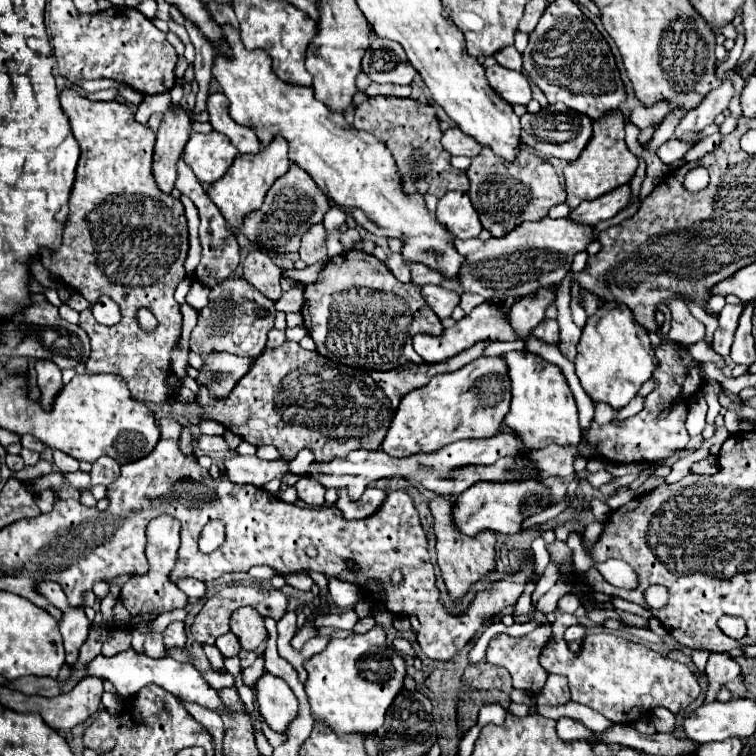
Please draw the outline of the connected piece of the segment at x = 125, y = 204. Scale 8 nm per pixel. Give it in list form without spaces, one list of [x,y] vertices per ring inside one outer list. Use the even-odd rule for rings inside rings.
[[[64,89],[60,95],[62,109],[70,121],[72,135],[80,145],[80,161],[76,171],[74,193],[70,195],[70,217],[62,235],[62,247],[58,253],[42,253],[42,265],[54,273],[62,283],[78,291],[86,301],[96,303],[98,295],[108,295],[120,307],[122,321],[106,327],[100,325],[92,311],[86,309],[80,313],[78,327],[84,329],[90,337],[92,353],[86,361],[86,373],[114,373],[120,375],[132,399],[144,403],[164,403],[170,401],[170,385],[166,377],[170,377],[170,351],[176,349],[180,339],[182,315],[180,307],[174,301],[174,291],[180,281],[186,277],[184,261],[188,255],[188,225],[184,217],[184,207],[172,195],[166,195],[158,189],[152,175],[152,153],[156,133],[140,125],[134,119],[134,113],[128,105],[118,101],[88,101],[72,89]],[[146,307],[158,319],[158,327],[154,331],[146,331],[136,321],[138,309]]]

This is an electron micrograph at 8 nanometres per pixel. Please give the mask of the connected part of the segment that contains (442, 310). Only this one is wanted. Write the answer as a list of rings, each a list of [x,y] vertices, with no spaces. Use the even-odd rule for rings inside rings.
[[[424,285],[422,287],[422,297],[426,299],[428,307],[440,317],[450,317],[452,309],[460,303],[460,295],[456,291],[450,291],[440,285]]]

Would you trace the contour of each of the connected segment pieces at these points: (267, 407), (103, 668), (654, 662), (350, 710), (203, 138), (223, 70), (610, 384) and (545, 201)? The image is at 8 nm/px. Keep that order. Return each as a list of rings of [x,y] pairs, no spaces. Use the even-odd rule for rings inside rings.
[[[286,341],[278,349],[266,349],[228,399],[214,401],[204,389],[196,393],[196,403],[204,409],[202,419],[224,425],[256,447],[274,445],[286,461],[308,447],[314,453],[314,461],[328,463],[356,449],[378,449],[406,393],[424,387],[438,373],[450,373],[468,365],[486,347],[488,341],[476,343],[434,365],[406,363],[392,371],[368,371],[326,361],[316,351],[306,351],[298,343]]]
[[[128,649],[126,653],[120,653],[116,657],[102,657],[98,655],[90,665],[88,665],[88,673],[90,675],[100,675],[104,679],[108,679],[118,695],[122,699],[126,697],[132,697],[138,693],[138,689],[150,685],[150,683],[156,683],[160,687],[164,687],[166,691],[170,691],[172,695],[184,699],[184,701],[192,701],[192,703],[198,703],[206,709],[212,709],[212,711],[226,711],[226,705],[222,705],[216,689],[212,689],[200,675],[200,671],[196,671],[192,667],[192,663],[182,663],[182,661],[176,661],[172,657],[164,657],[164,659],[150,659],[146,655],[136,655],[132,649]]]
[[[552,625],[554,638],[544,647],[540,665],[548,673],[566,675],[572,701],[588,705],[606,719],[622,725],[634,725],[642,715],[650,715],[656,707],[680,713],[700,695],[700,685],[686,665],[662,657],[660,653],[646,649],[640,643],[632,643],[626,637],[612,633],[588,635],[584,639],[582,653],[572,653],[564,638],[569,626],[572,625]]]
[[[374,625],[364,635],[350,635],[346,639],[332,639],[328,647],[304,661],[308,681],[304,685],[312,715],[316,721],[326,721],[338,735],[346,733],[374,733],[384,725],[384,713],[402,693],[406,663],[402,653],[390,649],[386,633]],[[370,675],[370,679],[366,677]]]
[[[192,133],[182,157],[200,183],[214,183],[238,157],[238,149],[222,133]]]
[[[222,25],[222,31],[224,31],[224,37],[228,41],[230,49],[232,49],[232,57],[216,55],[214,79],[218,79],[224,95],[230,99],[230,117],[240,125],[250,127],[258,135],[258,139],[264,147],[270,145],[270,141],[276,135],[284,137],[290,145],[290,161],[296,163],[298,167],[302,167],[316,181],[316,185],[326,193],[326,197],[332,199],[338,207],[362,209],[362,213],[372,223],[370,233],[374,233],[378,237],[400,239],[404,243],[402,257],[406,261],[422,263],[428,269],[438,271],[446,279],[458,277],[460,267],[464,265],[466,259],[454,249],[454,237],[450,235],[450,231],[444,225],[440,225],[440,221],[436,219],[434,213],[430,213],[426,209],[424,195],[404,193],[396,161],[394,161],[392,153],[386,149],[386,145],[382,141],[378,141],[372,133],[358,131],[358,129],[350,127],[342,113],[338,113],[338,117],[332,117],[332,111],[322,101],[318,101],[314,97],[312,87],[300,87],[300,85],[294,87],[290,83],[280,81],[270,67],[268,53],[262,49],[248,51],[240,41],[240,33],[232,25]]]
[[[602,305],[598,313],[586,321],[578,341],[576,375],[594,405],[606,403],[616,411],[628,405],[638,395],[640,387],[652,377],[656,363],[646,329],[630,317],[626,305]]]
[[[482,149],[480,155],[472,159],[466,175],[470,179],[468,195],[472,205],[480,215],[482,227],[488,229],[492,237],[504,237],[510,229],[524,221],[538,221],[546,217],[550,207],[564,203],[566,199],[552,163],[528,149],[522,149],[518,153],[518,161],[512,163],[492,153],[492,149]]]

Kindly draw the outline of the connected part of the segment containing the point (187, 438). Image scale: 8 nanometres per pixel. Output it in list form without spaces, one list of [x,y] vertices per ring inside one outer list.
[[[182,427],[180,451],[182,451],[184,455],[194,455],[194,437],[190,435],[190,429],[188,429],[188,427]]]

